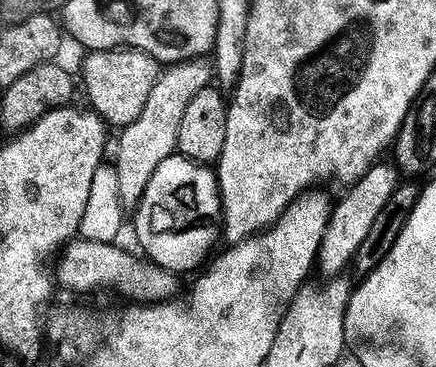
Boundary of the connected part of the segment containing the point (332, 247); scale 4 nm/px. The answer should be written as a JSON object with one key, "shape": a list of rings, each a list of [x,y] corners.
{"shape":[[[375,163],[357,181],[351,182],[345,188],[348,190],[345,191],[344,198],[340,202],[336,201],[331,206],[328,226],[325,227],[325,233],[322,235],[320,249],[316,253],[315,260],[318,269],[324,272],[325,278],[331,279],[343,274],[349,268],[354,251],[358,251],[362,239],[366,239],[366,235],[374,223],[374,218],[378,215],[378,211],[382,211],[382,206],[386,204],[386,199],[390,199],[397,184],[398,170],[395,164]]]}

